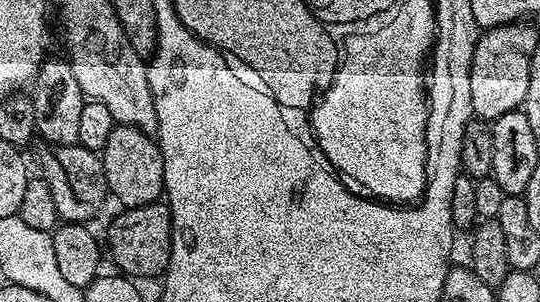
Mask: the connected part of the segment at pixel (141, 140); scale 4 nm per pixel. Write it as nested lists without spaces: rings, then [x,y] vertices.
[[[131,124],[114,125],[111,137],[107,137],[107,145],[103,145],[99,154],[103,161],[109,194],[122,203],[122,208],[142,207],[162,198],[165,190],[163,153],[152,134],[140,131]]]

